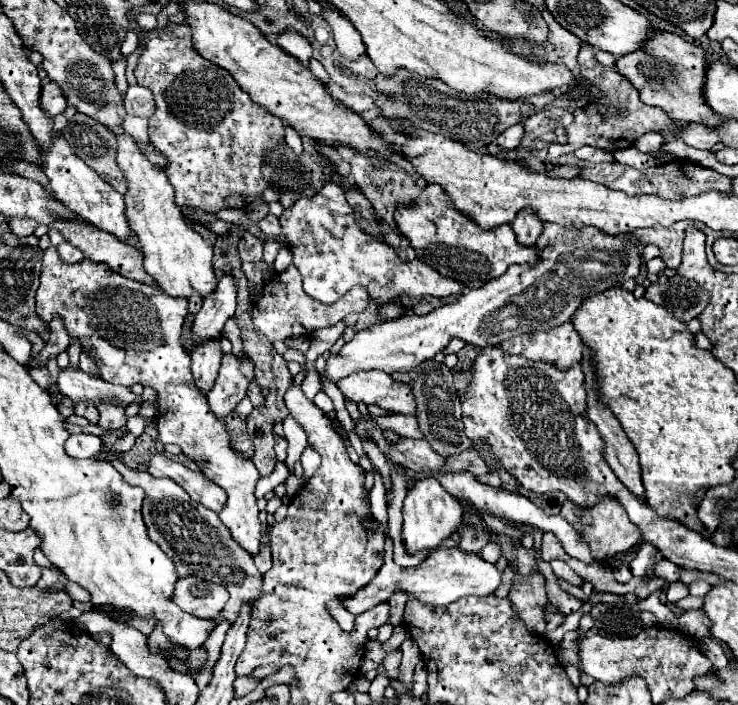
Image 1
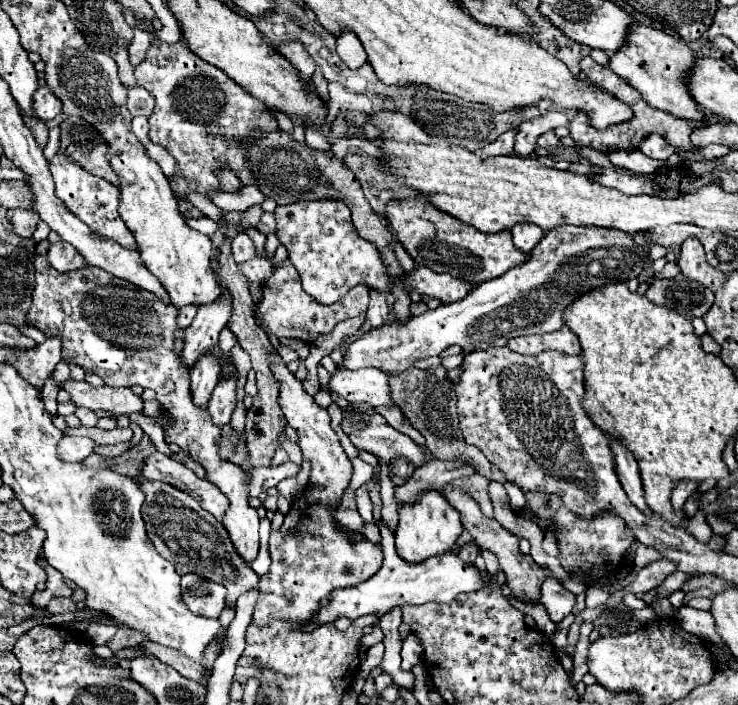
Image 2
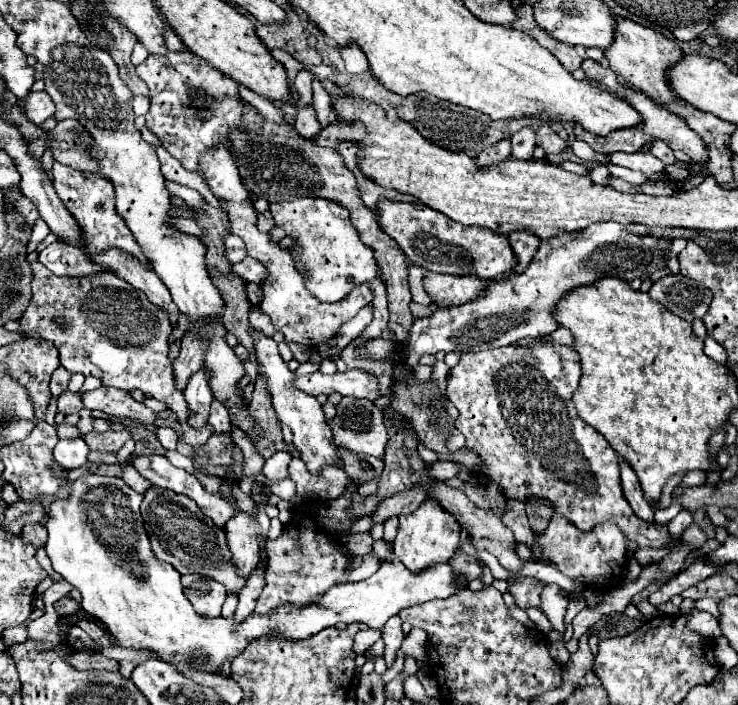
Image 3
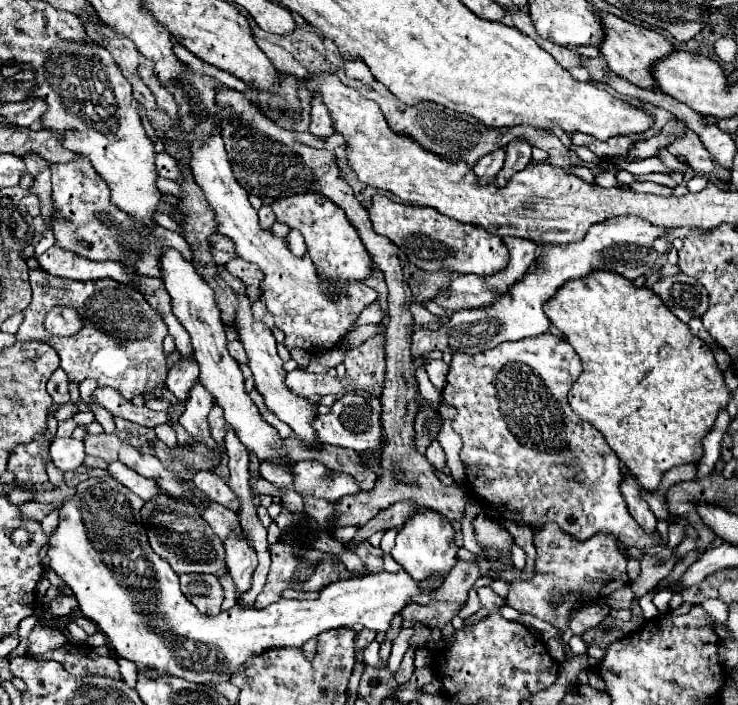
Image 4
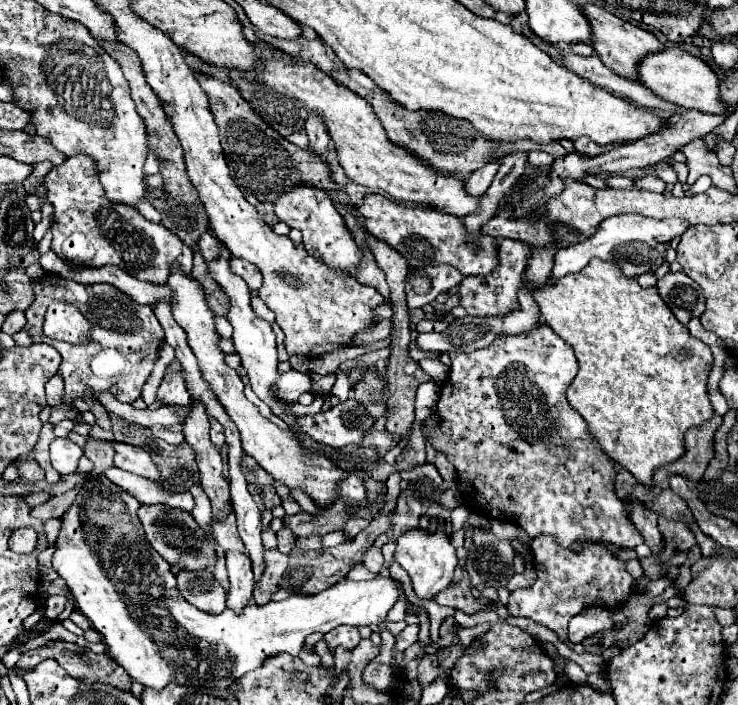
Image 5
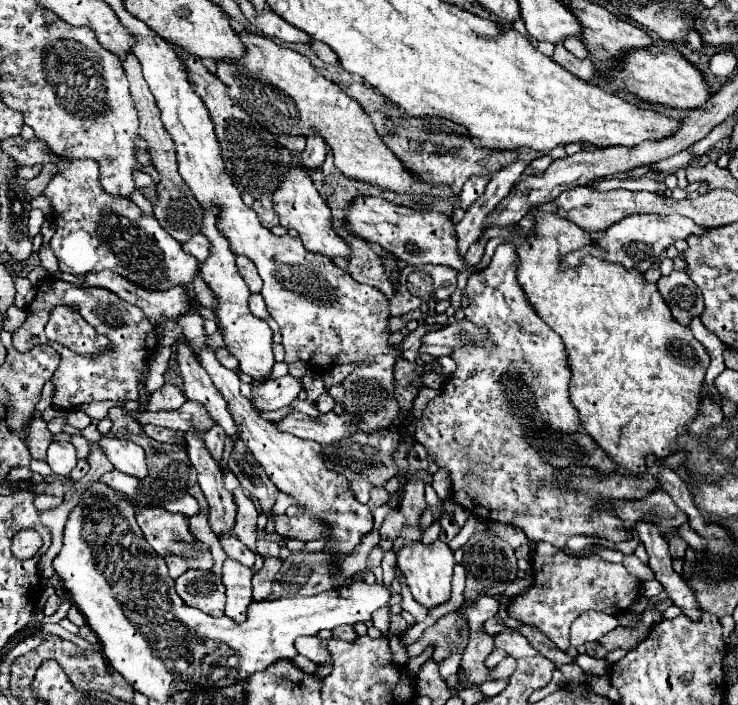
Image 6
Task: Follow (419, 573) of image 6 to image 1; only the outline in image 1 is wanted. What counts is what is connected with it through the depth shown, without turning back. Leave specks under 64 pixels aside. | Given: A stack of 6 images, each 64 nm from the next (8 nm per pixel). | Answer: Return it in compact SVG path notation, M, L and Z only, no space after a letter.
M426 478L426 480L416 482L416 486L408 492L408 496L404 500L404 508L402 508L404 548L410 554L416 554L420 550L438 548L446 538L450 538L460 528L462 514L464 514L462 504L452 494L448 494L438 480Z

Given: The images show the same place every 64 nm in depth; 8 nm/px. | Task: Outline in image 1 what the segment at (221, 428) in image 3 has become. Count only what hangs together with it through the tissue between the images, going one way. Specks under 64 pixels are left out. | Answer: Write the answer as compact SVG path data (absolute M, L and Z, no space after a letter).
M232 354L222 356L220 374L214 388L208 392L208 406L214 416L226 418L234 412L238 402L246 396L248 382L254 378L254 364L250 358L238 360Z

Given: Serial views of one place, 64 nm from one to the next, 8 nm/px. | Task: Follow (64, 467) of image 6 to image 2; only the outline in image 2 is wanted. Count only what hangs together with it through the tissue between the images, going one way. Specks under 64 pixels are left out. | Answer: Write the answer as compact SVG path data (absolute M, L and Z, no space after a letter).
M64 436L58 444L58 456L64 462L84 462L94 450L94 442L90 438Z

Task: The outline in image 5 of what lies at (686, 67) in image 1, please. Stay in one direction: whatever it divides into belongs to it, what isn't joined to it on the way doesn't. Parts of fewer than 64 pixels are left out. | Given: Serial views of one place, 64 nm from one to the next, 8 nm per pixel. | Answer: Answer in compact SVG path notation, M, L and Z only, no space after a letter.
M596 4L580 6L580 10L584 14L588 14L588 22L592 24L592 48L598 54L598 58L602 60L602 64L606 64L612 72L616 72L628 80L636 80L636 66L646 54L664 50L664 44L652 32L642 30L634 24L628 24Z

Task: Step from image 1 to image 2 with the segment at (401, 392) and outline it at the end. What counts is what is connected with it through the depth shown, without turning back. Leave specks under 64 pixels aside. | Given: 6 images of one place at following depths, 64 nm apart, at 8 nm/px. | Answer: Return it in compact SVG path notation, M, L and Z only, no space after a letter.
M376 368L338 370L330 376L328 392L344 396L348 402L370 402L372 406L392 406L388 378Z

